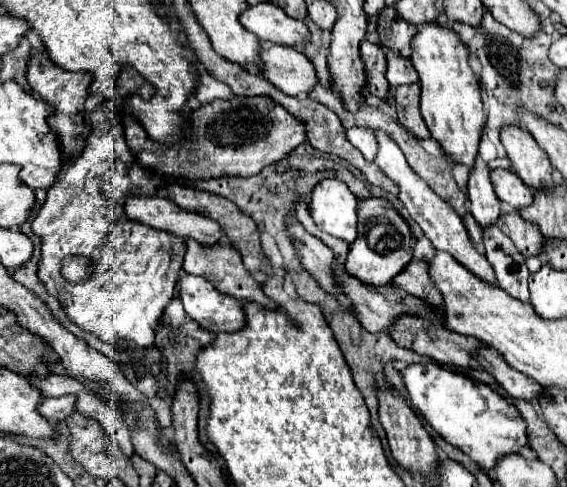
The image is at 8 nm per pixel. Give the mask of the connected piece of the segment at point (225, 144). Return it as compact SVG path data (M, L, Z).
M235 96L231 100L213 100L191 112L191 140L175 146L155 144L143 126L125 110L119 112L125 140L135 160L163 176L185 180L209 180L221 176L253 176L261 168L279 162L307 140L307 128L299 118L283 110L279 102L267 96Z

